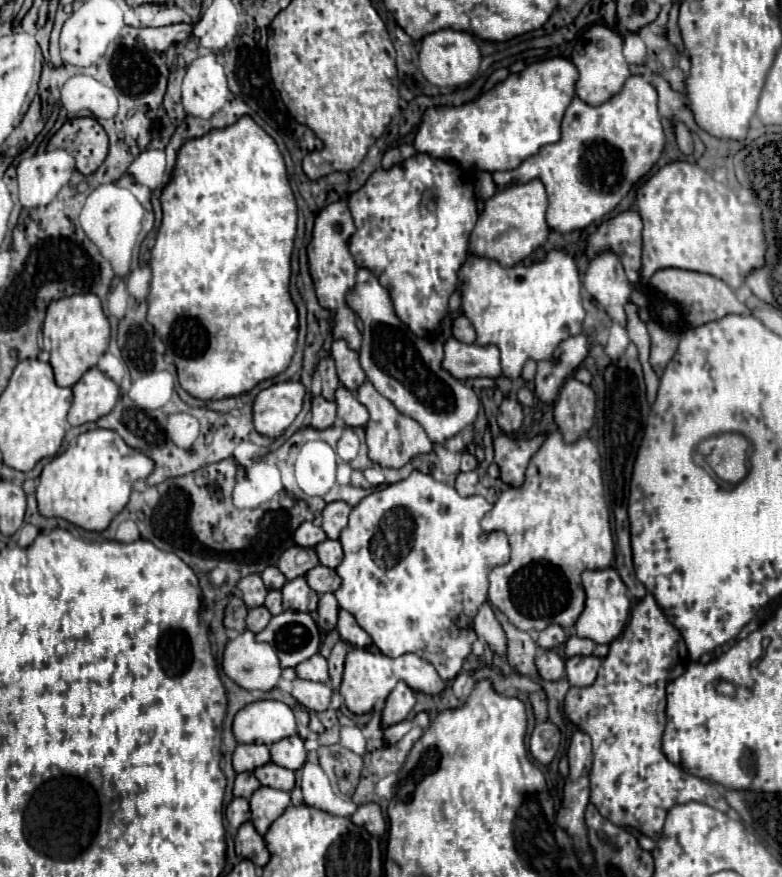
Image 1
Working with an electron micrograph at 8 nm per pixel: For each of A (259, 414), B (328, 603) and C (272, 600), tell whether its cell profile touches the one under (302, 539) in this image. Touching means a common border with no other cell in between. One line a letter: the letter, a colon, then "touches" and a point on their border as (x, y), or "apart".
A: apart
B: apart
C: apart

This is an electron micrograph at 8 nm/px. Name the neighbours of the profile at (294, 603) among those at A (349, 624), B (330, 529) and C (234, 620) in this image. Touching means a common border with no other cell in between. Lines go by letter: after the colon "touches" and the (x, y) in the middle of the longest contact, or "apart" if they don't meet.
A: apart
B: apart
C: apart

